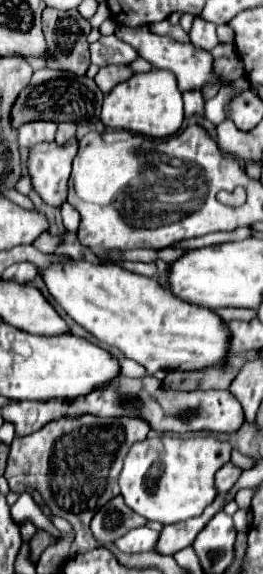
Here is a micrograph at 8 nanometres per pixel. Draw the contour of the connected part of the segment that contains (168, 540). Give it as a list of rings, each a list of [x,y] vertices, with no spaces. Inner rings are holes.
[[[218,495],[218,501],[214,501],[214,505],[210,505],[210,509],[206,509],[202,515],[190,521],[164,525],[154,551],[160,555],[174,555],[184,547],[190,547],[194,543],[194,537],[200,533],[200,529],[222,509],[222,505],[224,505],[224,495]]]

